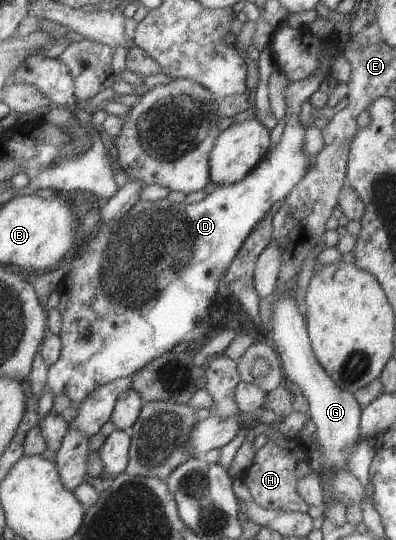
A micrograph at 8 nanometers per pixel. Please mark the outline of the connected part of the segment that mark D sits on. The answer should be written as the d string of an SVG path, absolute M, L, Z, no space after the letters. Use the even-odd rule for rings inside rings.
M321 51L318 60L318 68L309 77L301 79L300 81L287 81L284 88L285 103L291 103L284 114L284 127L279 142L267 152L267 156L261 159L252 169L249 174L245 175L239 182L232 185L219 185L219 188L213 190L210 194L205 195L200 201L195 203L172 203L165 198L157 198L155 201L140 201L138 200L123 216L111 220L109 224L103 224L99 228L99 232L95 236L89 238L89 244L85 245L85 250L77 257L73 258L69 272L58 282L57 290L60 292L60 299L56 309L61 315L61 326L58 337L60 338L60 355L59 358L51 364L47 369L47 378L45 384L47 388L51 388L53 398L56 395L64 394L71 400L71 405L81 402L96 386L108 383L109 381L121 378L130 377L133 372L139 370L146 362L152 358L162 355L164 352L170 351L173 346L180 342L187 342L191 344L194 340L201 340L205 337L207 332L207 324L209 324L209 304L217 294L217 286L219 286L219 279L224 274L227 265L233 260L234 254L237 254L240 244L246 237L246 234L253 228L253 225L265 216L265 212L269 210L270 205L275 204L281 198L285 198L291 187L306 173L310 158L306 157L301 152L301 145L304 139L304 130L298 121L297 104L304 101L311 96L311 93L317 89L321 80L328 74L331 59L326 53Z

